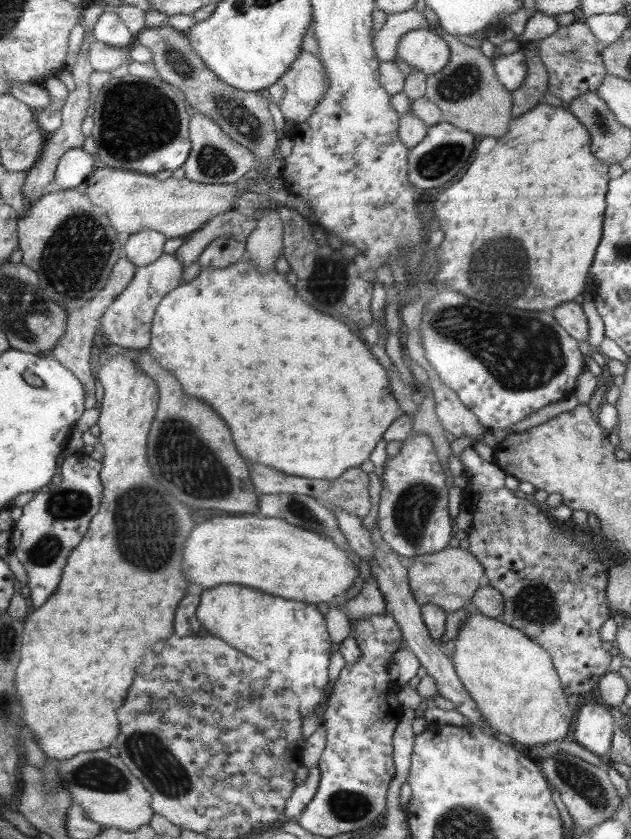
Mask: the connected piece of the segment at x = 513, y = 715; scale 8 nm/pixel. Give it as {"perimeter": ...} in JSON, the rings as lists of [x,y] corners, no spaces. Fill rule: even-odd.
{"perimeter":[[[471,611],[470,617],[462,623],[456,638],[455,651],[451,658],[461,683],[476,701],[478,710],[495,732],[512,738],[528,746],[546,746],[552,740],[567,740],[572,732],[572,722],[576,712],[570,711],[559,676],[552,659],[544,648],[530,640],[520,630],[511,628],[503,620],[484,616],[480,611]]]}

